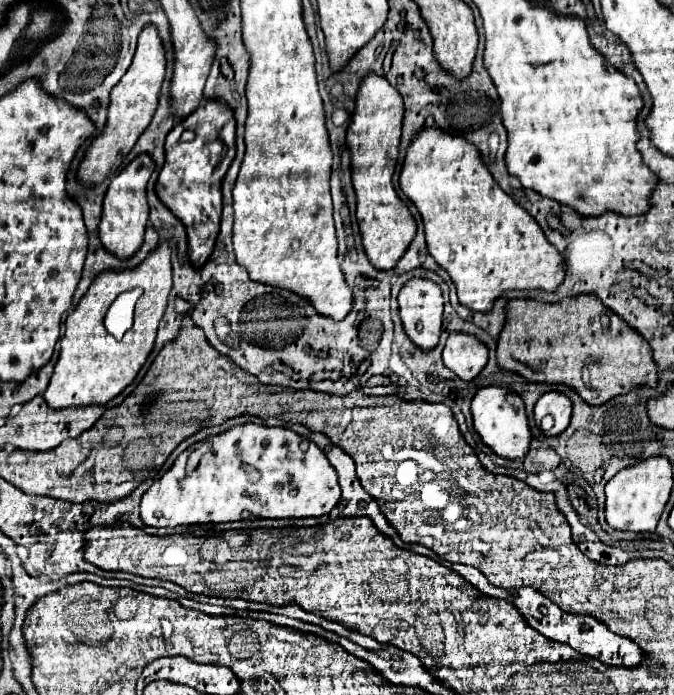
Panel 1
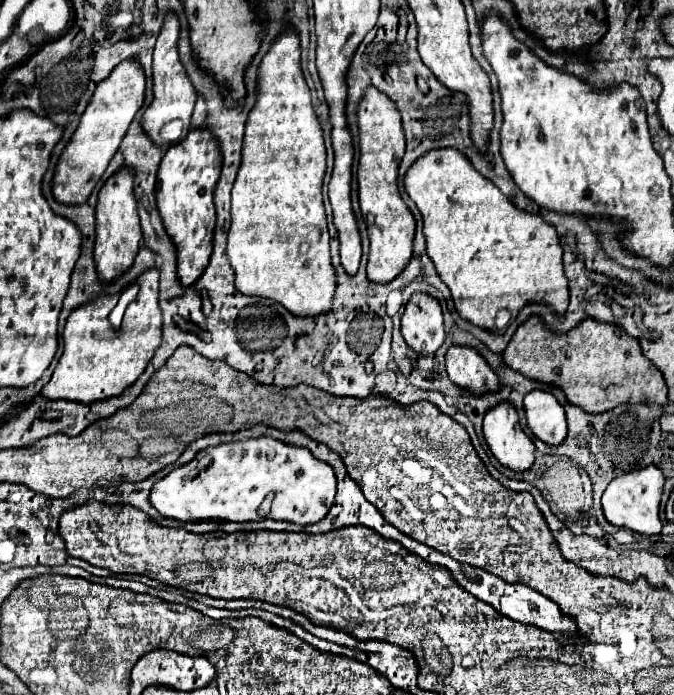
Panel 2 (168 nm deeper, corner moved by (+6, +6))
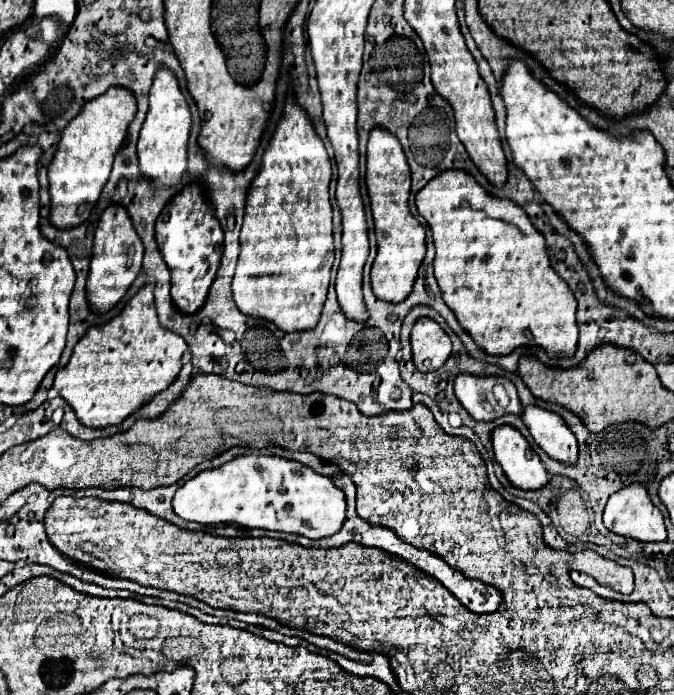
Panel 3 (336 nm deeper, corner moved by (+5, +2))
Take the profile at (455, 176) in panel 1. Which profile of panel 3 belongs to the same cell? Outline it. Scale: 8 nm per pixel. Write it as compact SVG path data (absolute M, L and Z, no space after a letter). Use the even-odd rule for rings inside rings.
M447 170L415 196L419 214L427 220L435 240L435 278L445 304L455 312L461 328L487 354L507 356L517 348L543 348L553 358L573 358L577 350L577 302L567 282L549 264L545 238L531 224L525 210L511 200L487 194L471 174Z

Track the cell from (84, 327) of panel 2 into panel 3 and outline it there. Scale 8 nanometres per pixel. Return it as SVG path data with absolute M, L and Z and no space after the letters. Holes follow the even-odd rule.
M149 282L127 302L127 306L117 318L107 322L105 326L93 326L87 330L87 334L77 342L69 364L57 372L53 388L61 398L69 402L69 406L75 410L83 426L89 428L117 426L177 380L183 368L181 360L185 356L189 356L187 342L179 334L165 330L157 320L153 306L153 284Z

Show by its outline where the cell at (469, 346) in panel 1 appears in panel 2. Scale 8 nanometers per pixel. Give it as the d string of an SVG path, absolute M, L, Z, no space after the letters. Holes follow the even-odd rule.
M450 346L446 352L446 372L450 380L474 394L484 394L498 388L498 376L472 346Z

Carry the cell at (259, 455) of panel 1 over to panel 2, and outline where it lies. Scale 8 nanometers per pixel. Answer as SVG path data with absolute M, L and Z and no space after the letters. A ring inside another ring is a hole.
M270 436L260 438L248 438L248 440L236 440L226 442L218 446L210 446L206 450L212 456L212 462L198 470L196 460L176 468L174 472L166 474L152 486L150 504L164 516L164 518L176 518L182 522L196 522L196 520L230 520L230 522L246 522L246 520L288 520L294 524L314 524L322 520L328 514L328 508L334 502L336 494L336 476L332 466L326 462L320 462L314 458L314 454L308 454L308 448L286 444L280 440L274 440Z

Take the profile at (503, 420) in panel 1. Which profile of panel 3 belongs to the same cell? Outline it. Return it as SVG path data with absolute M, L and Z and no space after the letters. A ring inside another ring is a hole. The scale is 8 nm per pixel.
M499 426L493 432L493 450L495 460L515 488L541 490L549 482L539 456L513 426Z

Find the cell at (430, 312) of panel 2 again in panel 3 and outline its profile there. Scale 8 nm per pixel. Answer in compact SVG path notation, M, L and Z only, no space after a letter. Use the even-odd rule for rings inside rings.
M421 318L411 332L413 362L421 372L439 370L451 356L451 340L443 328L429 320Z

